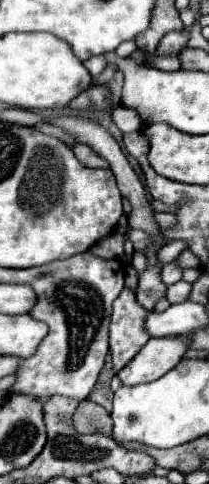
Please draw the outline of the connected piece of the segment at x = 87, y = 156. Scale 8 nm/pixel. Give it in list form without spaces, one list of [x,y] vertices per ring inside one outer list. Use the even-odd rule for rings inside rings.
[[[78,143],[76,147],[74,147],[74,155],[78,157],[78,161],[82,161],[86,167],[100,167],[100,169],[108,169],[110,165],[108,165],[108,161],[106,159],[102,159],[102,157],[98,157],[98,155],[94,155],[92,153],[94,149],[92,147],[88,147],[88,145],[84,145],[84,143]]]

